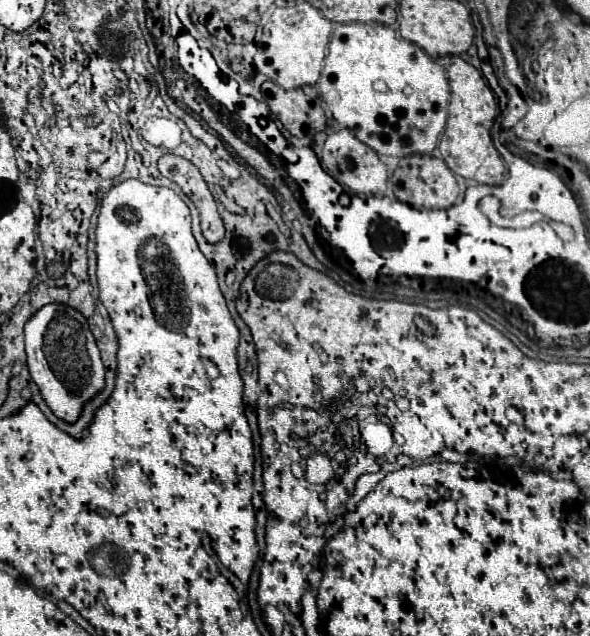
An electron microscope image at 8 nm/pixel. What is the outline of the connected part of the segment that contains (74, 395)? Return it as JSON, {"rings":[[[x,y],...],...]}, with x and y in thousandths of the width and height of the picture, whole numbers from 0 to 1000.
{"rings":[[[80,478],[42,509],[46,579],[90,651],[127,667],[141,638],[178,607],[178,579],[147,503],[110,478]]]}

